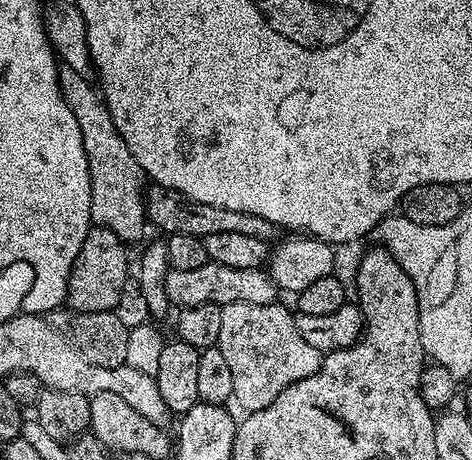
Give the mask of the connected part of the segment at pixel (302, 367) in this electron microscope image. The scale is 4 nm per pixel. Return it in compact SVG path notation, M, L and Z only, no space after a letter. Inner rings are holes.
M234 302L222 307L222 326L224 333L220 335L219 348L226 362L230 365L230 374L234 377L234 390L232 395L235 403L244 407L245 413L257 412L282 394L282 390L289 388L294 382L304 378L310 378L320 370L322 354L298 334L296 316L288 313L282 306L283 303L274 304L251 304L250 302Z

